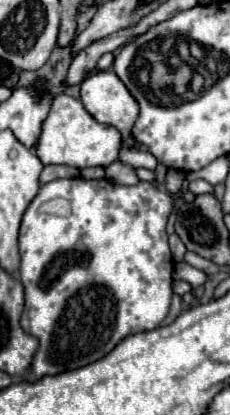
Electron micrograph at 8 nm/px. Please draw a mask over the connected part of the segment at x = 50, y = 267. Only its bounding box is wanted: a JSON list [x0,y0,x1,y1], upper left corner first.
[20,178,174,380]

